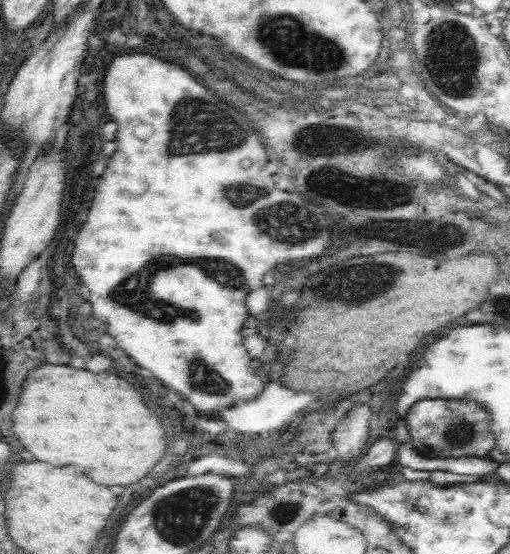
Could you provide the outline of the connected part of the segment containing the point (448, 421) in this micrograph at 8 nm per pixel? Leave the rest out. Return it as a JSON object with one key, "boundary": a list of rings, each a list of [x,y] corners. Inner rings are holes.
{"boundary":[[[426,399],[414,404],[405,415],[411,444],[418,455],[432,458],[484,458],[493,448],[487,413],[475,402]]]}

